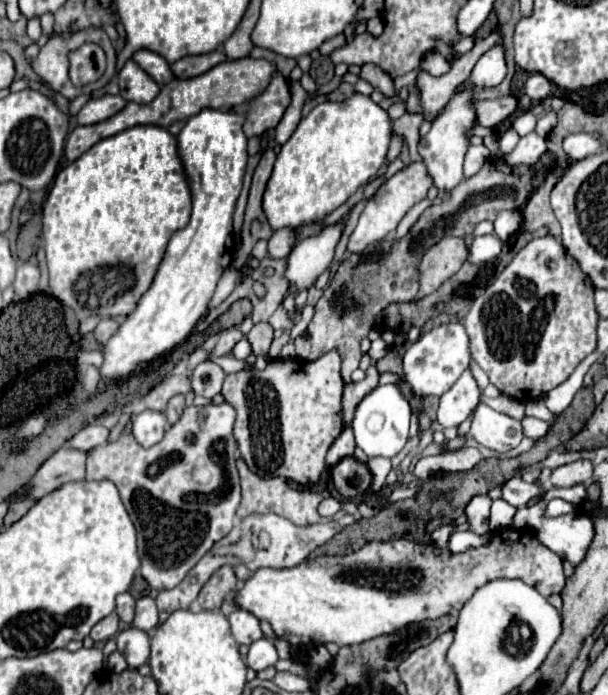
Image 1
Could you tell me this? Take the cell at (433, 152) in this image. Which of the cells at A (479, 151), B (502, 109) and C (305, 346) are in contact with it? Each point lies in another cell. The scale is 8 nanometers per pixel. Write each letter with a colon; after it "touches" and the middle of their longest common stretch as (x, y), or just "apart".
A: touches (463, 160)
B: touches (474, 112)
C: touches (457, 184)

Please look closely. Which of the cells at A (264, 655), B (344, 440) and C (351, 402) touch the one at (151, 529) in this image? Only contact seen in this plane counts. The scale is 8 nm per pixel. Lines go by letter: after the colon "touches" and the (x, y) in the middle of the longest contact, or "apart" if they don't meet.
A: apart
B: apart
C: apart

